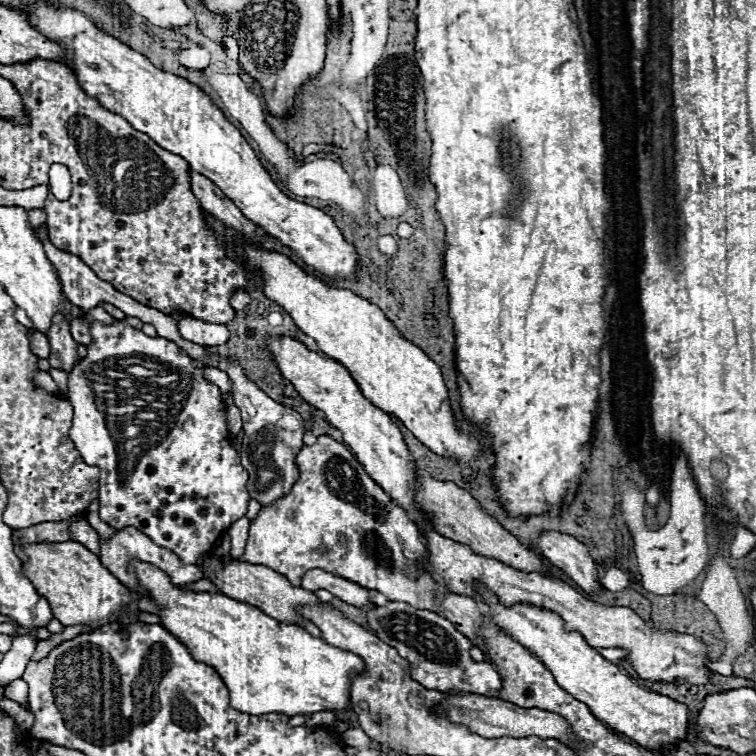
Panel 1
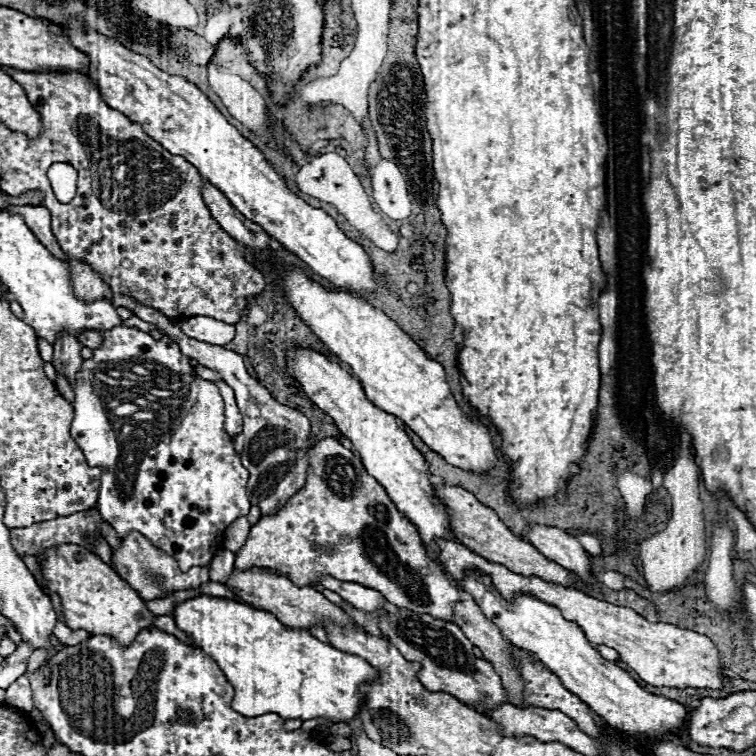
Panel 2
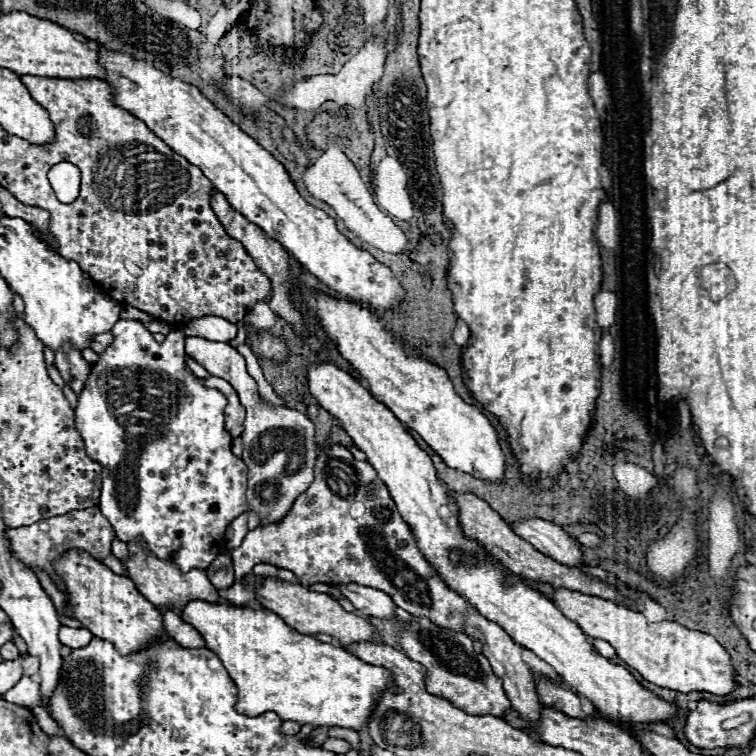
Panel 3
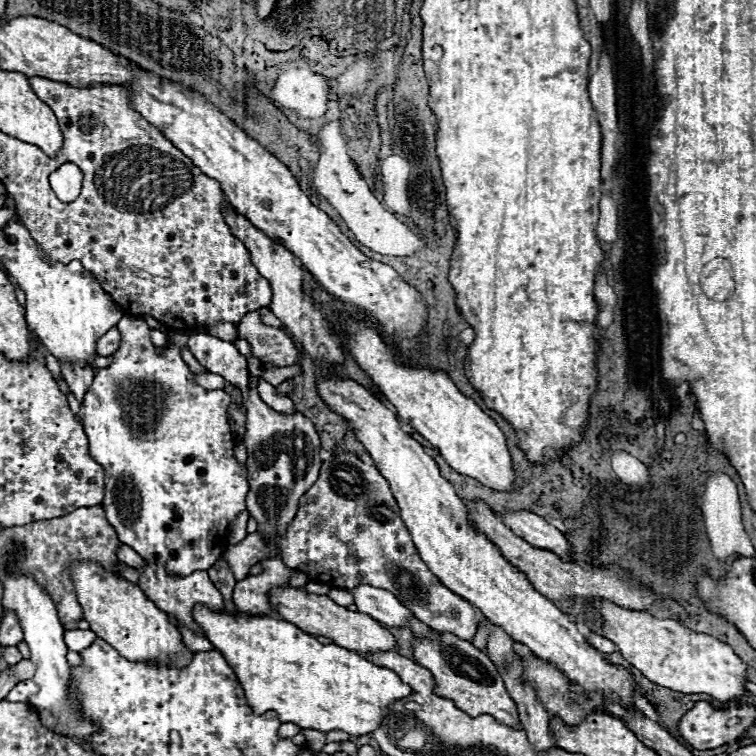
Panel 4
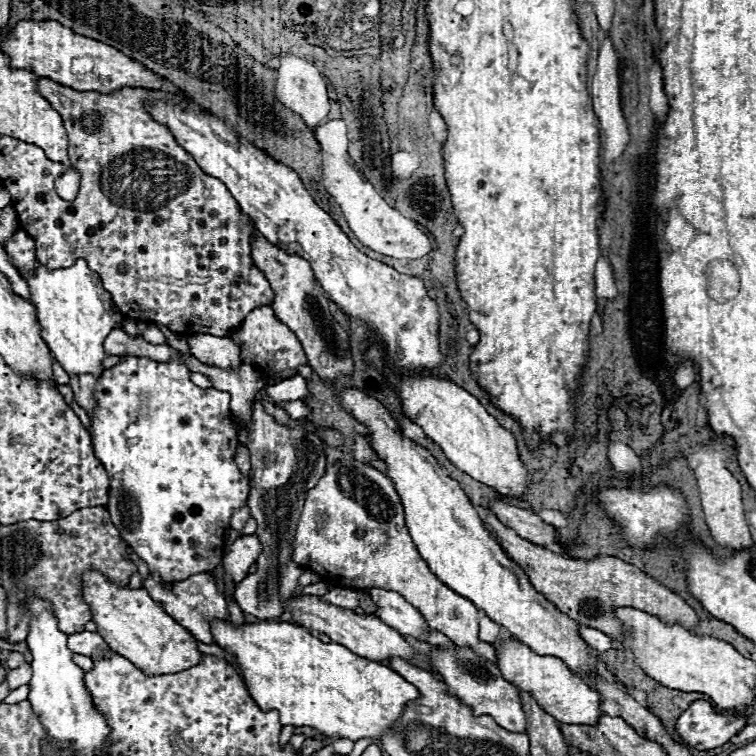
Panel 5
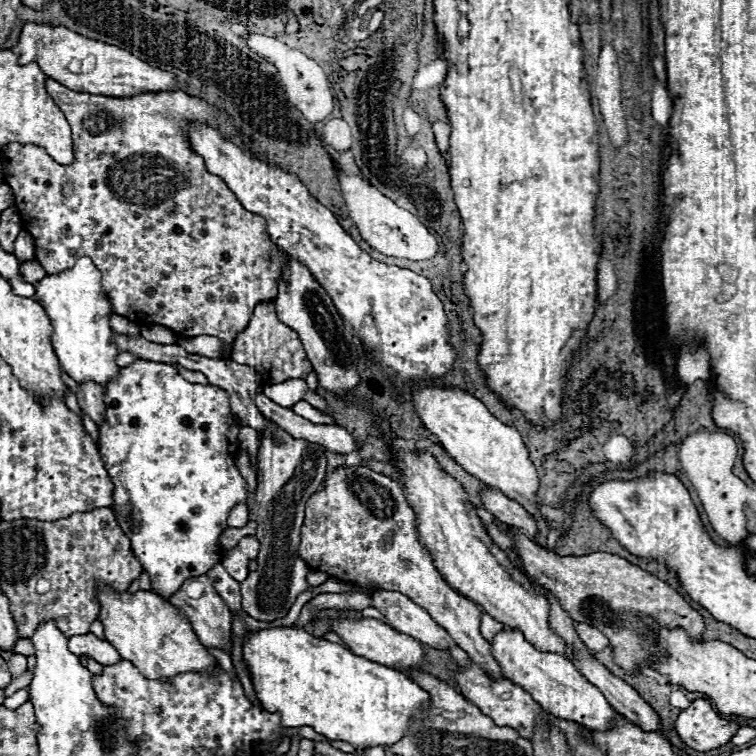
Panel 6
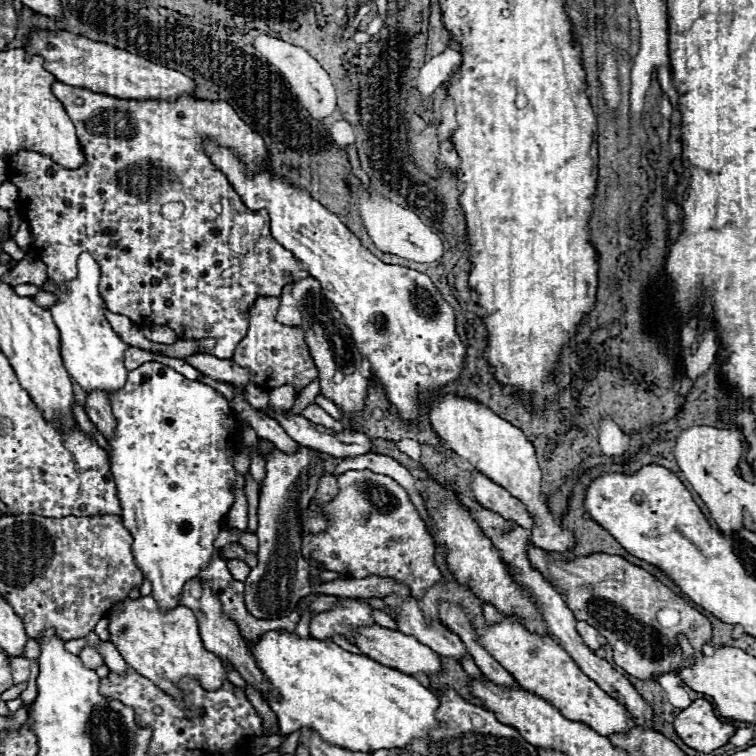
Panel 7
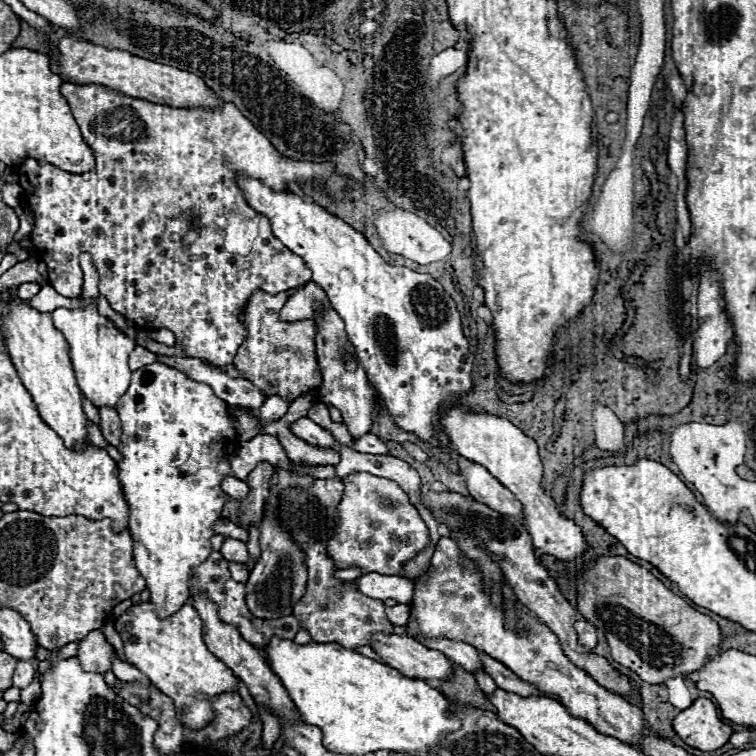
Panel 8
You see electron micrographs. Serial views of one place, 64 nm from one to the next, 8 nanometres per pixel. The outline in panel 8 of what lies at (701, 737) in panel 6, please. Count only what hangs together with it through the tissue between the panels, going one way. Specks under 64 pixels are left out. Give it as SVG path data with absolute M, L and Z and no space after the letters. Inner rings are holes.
M708 698L694 700L692 706L682 710L672 724L676 734L680 734L688 746L702 752L722 748L734 734L734 730L718 718L718 710Z

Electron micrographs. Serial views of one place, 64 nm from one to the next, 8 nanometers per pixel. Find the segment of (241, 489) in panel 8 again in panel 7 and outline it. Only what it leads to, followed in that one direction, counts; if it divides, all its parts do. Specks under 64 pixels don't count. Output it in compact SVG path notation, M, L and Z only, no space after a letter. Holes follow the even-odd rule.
M236 490L236 502L232 504L232 508L226 516L226 522L232 528L246 530L246 526L248 526L248 504L246 504L244 490Z

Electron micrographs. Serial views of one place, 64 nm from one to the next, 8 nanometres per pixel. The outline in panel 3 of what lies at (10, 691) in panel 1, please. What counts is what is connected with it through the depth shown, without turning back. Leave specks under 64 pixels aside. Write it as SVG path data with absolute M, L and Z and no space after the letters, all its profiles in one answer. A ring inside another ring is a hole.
M22 676L20 682L14 688L10 688L10 692L4 694L4 700L10 702L10 704L22 704L24 708L32 710L34 706L40 704L40 692L38 692L38 688L40 686L32 678Z

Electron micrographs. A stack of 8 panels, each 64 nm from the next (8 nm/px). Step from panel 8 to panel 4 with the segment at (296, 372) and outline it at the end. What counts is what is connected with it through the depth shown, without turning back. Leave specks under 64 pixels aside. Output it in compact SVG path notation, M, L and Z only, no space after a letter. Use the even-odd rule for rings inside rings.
M258 310L248 312L238 322L238 334L240 334L240 338L250 342L252 354L262 364L292 366L298 360L298 350L294 348L292 338L280 328L270 328L266 324L262 324Z

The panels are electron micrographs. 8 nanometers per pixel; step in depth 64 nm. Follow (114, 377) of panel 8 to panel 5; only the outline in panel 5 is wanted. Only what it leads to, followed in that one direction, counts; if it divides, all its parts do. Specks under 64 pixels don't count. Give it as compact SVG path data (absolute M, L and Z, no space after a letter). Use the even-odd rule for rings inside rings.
M18 228L2 246L10 256L10 264L20 272L30 288L30 304L36 308L36 320L52 356L68 374L94 374L98 378L104 370L100 362L108 356L102 342L108 332L124 320L110 294L104 290L100 276L90 270L84 260L76 260L70 268L50 270L42 266L36 258L34 240L22 228Z

